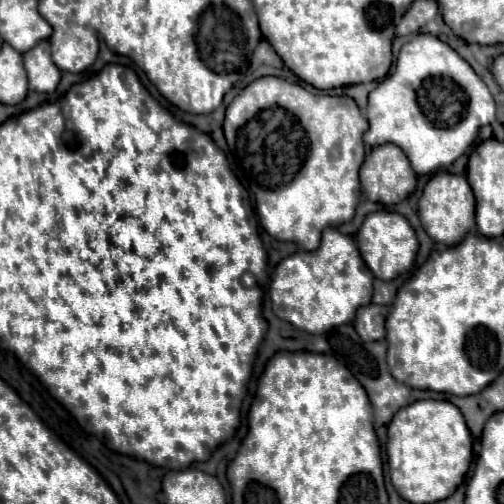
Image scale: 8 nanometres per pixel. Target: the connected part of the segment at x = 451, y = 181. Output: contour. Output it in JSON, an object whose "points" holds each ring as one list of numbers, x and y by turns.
{"points":[[440,172,440,174,432,176,432,180,426,184,424,194,418,202,418,216,420,216,424,230,428,232,428,236,432,240,442,242,446,246,458,244,458,240,462,240,462,236,466,236,476,226,474,194,472,194,468,180,464,176,448,174,448,172]]}

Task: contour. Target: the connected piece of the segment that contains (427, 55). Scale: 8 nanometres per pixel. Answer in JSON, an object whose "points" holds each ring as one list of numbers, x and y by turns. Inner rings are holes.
{"points":[[422,32,422,34,416,34,414,40,410,40,410,42,406,42,406,44,402,46,402,50,400,50,400,54,398,54,398,60,396,60,396,70,394,70,394,74,386,76,386,78,378,84,378,88,370,92,370,96,368,96,368,108,366,108,366,120,368,120,370,128,368,128,368,132,364,134,364,142,370,144,370,146,382,146,382,144,388,144,388,142,398,144,398,146,406,152,406,156,410,158,412,168,416,170,416,174,432,174,432,172,436,172,436,170,440,170,440,168,448,168,454,160,458,160,458,158,474,144,474,140,478,138,480,128,486,126,486,124,492,124,492,122,496,120,494,116,496,116,494,98,492,98,488,86,486,86,486,84,478,78,478,74,472,70,472,66,470,66,464,58,460,58,448,44,444,44,442,40,438,40,438,38,432,36,432,34,424,34,424,32]]}

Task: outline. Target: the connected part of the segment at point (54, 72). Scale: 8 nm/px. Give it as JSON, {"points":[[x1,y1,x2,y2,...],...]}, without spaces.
{"points":[[42,40,24,54,24,68,28,72,30,90,52,94,60,82,60,72,50,60,50,42]]}

